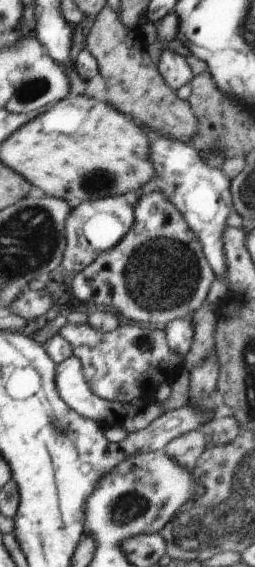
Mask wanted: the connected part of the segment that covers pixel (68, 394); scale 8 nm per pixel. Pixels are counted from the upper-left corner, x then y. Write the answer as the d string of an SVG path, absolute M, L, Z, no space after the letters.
M74 355L55 365L55 383L60 396L70 408L73 408L83 417L95 420L104 430L121 426L126 428L128 434L130 434L146 428L155 418L163 414L162 404L155 400L149 406L140 406L134 409L130 408L129 404L119 403L118 401L105 401L96 396L86 382L81 362Z

